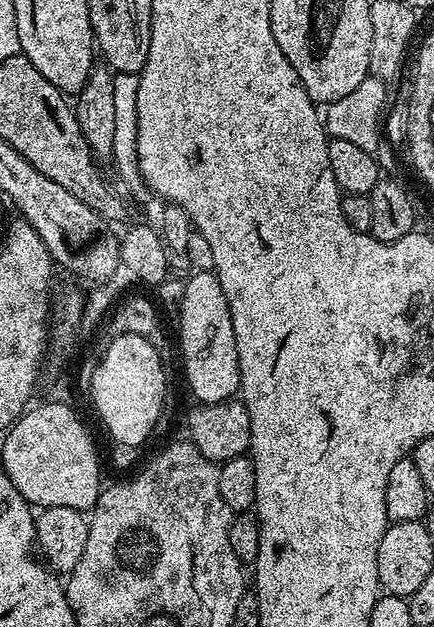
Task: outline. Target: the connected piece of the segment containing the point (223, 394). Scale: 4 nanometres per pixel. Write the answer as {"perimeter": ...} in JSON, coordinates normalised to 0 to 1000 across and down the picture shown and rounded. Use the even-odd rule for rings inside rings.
{"perimeter":[[[449,432],[442,440],[426,448],[422,478],[406,502],[419,587],[449,640],[505,644],[551,630],[553,596],[535,501],[525,494],[525,475],[516,475],[516,463],[491,432]]]}

